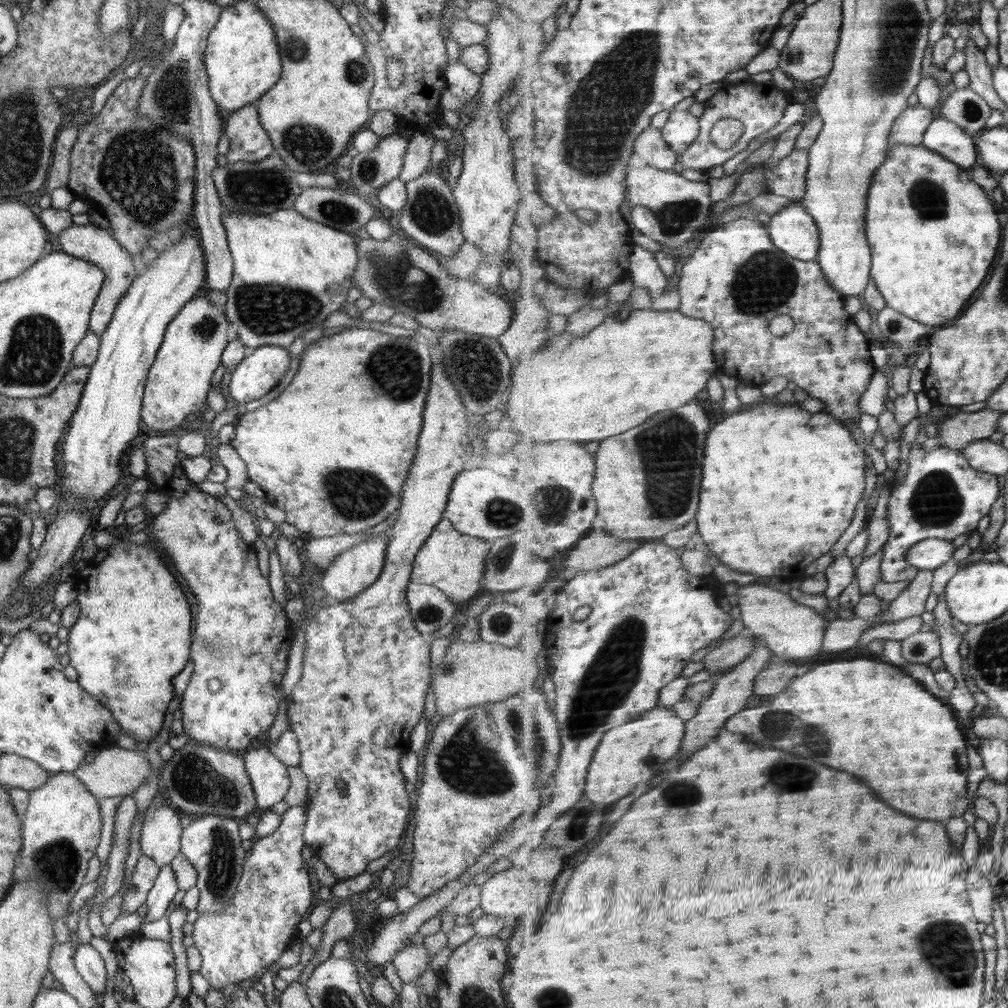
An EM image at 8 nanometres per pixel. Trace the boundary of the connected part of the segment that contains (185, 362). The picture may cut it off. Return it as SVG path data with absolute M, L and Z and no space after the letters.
M208 297L189 300L176 313L166 327L160 349L147 374L141 418L147 427L158 433L173 432L186 428L186 416L202 412L206 405L208 390L212 386L214 371L221 363L221 357L228 344L226 331L229 320L210 303Z

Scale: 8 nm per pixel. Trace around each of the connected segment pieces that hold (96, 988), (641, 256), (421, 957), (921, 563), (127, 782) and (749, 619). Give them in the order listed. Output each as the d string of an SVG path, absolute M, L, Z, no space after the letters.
M78 944L74 953L74 964L78 974L92 989L94 994L104 994L106 988L106 969L104 959L90 944Z
M636 244L634 254L630 258L630 279L636 288L648 288L651 290L653 299L660 298L668 291L668 276L658 265L654 253Z
M411 942L411 945L404 947L396 954L392 964L403 984L408 984L429 968L428 951L423 943L416 945Z
M928 539L918 543L908 552L908 563L920 571L935 571L954 558L958 550L952 540Z
M118 746L100 750L92 763L83 762L74 772L77 779L98 799L131 795L152 776L152 767L145 754Z
M744 586L737 595L741 620L746 629L762 638L776 655L785 654L794 660L806 660L822 654L830 623L818 609L799 604L789 593L782 593L772 586Z

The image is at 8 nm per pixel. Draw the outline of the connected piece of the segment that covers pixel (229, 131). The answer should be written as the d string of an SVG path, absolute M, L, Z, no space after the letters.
M255 104L244 105L230 113L224 135L230 144L230 152L226 154L229 164L241 160L258 162L274 154L274 148L261 125Z

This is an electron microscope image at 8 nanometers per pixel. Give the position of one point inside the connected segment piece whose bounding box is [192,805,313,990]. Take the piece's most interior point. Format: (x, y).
(273, 894)

